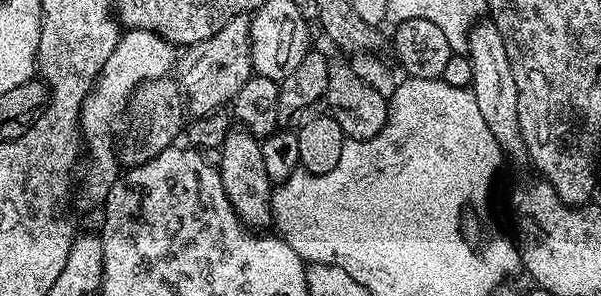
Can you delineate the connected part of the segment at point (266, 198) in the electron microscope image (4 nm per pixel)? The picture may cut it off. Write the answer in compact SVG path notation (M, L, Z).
M232 128L225 136L218 154L217 169L233 212L237 212L244 226L252 231L259 232L270 227L273 222L271 216L273 183L269 172L265 172L265 159L261 156L260 139L245 129Z

